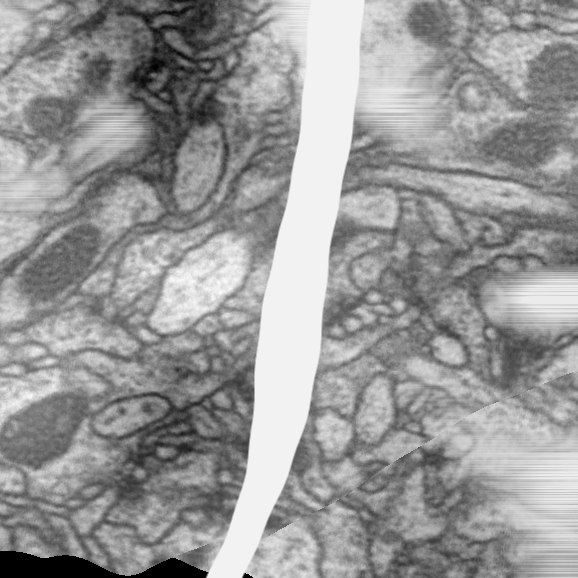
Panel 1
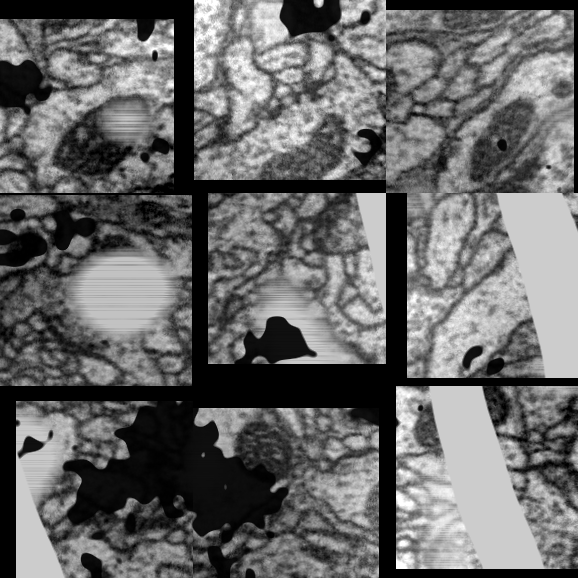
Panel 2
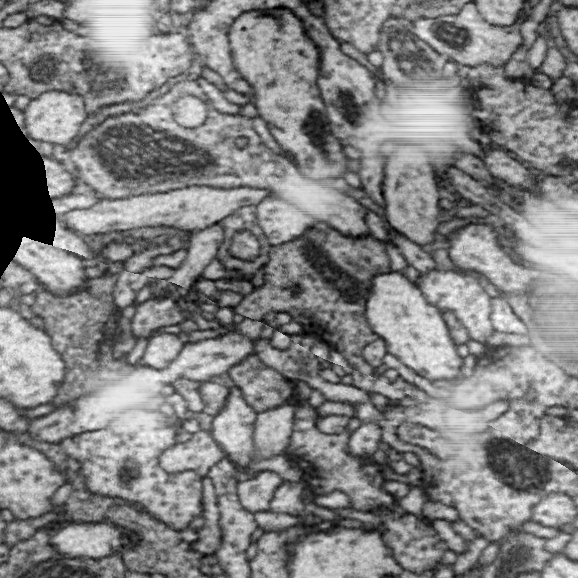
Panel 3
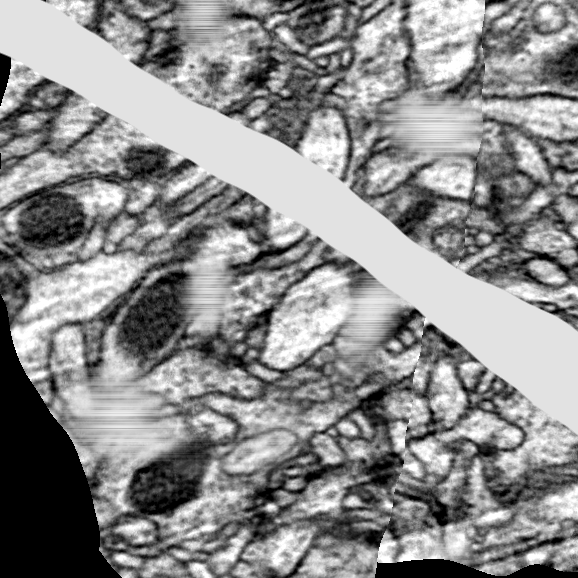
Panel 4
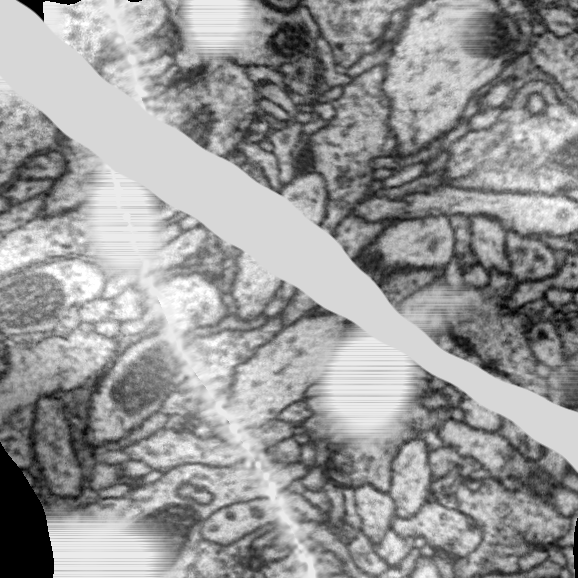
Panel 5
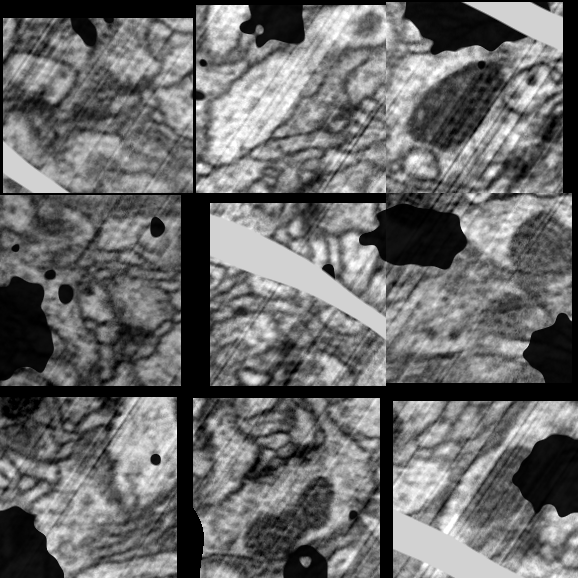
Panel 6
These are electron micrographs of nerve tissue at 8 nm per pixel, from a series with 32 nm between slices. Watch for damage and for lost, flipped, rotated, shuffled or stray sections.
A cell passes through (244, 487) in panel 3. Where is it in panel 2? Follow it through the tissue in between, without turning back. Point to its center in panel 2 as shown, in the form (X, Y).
(57, 507)

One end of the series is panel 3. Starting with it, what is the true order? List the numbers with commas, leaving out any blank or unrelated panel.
3, 4, 1, 5, 6, 2

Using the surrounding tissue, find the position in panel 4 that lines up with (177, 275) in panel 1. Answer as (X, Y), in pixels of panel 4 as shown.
(283, 311)

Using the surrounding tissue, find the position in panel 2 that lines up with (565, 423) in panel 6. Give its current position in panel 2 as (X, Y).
(566, 81)

